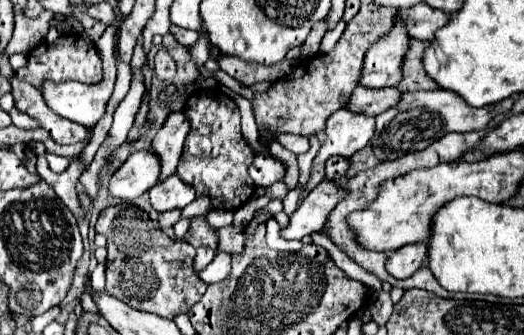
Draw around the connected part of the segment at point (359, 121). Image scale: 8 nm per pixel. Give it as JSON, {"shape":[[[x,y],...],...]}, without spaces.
{"shape":[[[339,109],[331,119],[327,119],[327,131],[325,141],[321,143],[321,149],[313,161],[311,167],[311,179],[305,185],[305,193],[309,193],[313,187],[317,187],[323,181],[325,175],[325,161],[333,155],[351,157],[359,149],[371,145],[375,135],[375,117],[365,113],[355,113],[349,109]]]}

